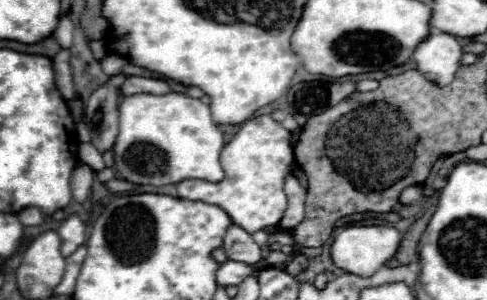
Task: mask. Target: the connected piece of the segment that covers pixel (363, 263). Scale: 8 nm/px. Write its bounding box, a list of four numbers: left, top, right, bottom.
[331,225,401,277]

